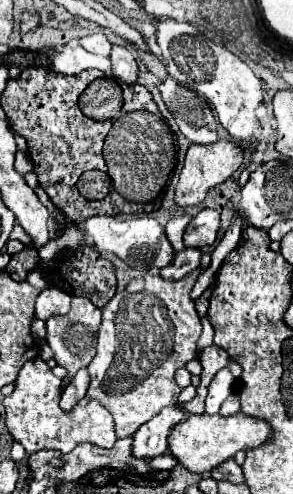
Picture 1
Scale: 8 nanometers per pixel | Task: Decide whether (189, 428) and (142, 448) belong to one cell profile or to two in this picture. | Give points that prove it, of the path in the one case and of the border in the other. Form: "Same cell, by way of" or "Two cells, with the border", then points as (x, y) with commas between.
Two cells, with the border (169, 454), (168, 439), (170, 433), (178, 423), (181, 423), (182, 421), (184, 421), (184, 419), (187, 419), (189, 417), (189, 414)

